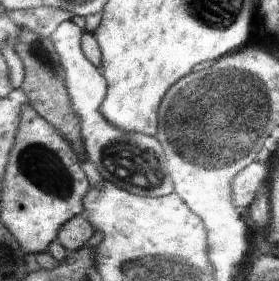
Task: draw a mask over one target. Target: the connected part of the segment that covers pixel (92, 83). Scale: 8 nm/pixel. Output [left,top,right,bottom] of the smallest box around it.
[50,20,173,197]

